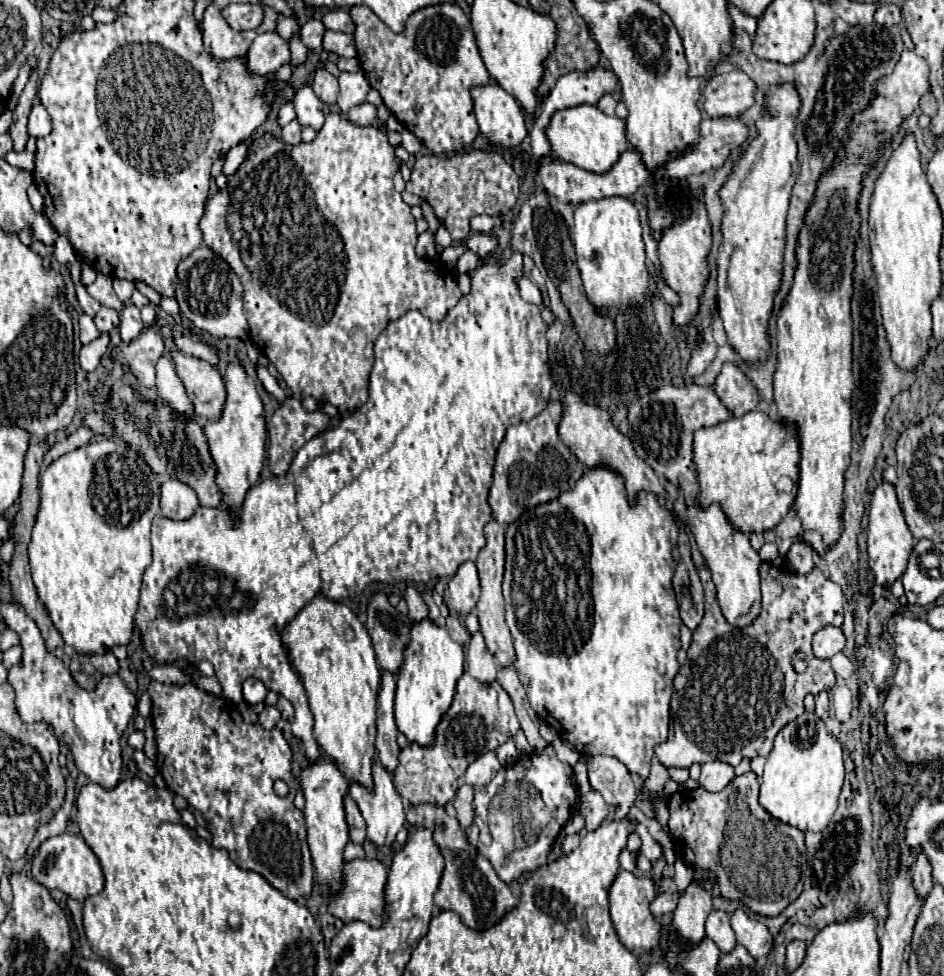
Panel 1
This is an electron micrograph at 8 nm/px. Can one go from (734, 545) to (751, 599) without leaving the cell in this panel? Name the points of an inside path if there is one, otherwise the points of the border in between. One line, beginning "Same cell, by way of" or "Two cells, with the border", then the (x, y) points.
Same cell, by way of (747, 573)

